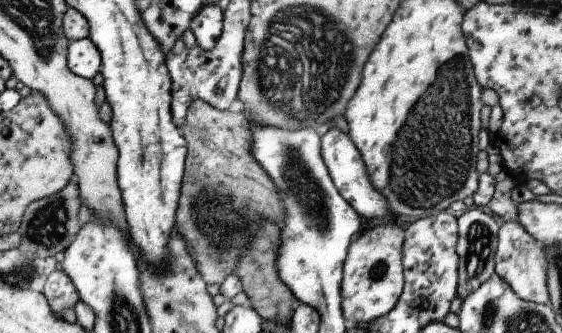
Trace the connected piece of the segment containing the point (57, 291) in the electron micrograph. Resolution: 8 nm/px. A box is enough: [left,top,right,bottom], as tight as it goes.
[42,270,80,317]

